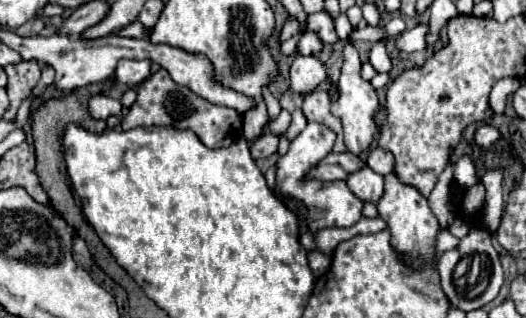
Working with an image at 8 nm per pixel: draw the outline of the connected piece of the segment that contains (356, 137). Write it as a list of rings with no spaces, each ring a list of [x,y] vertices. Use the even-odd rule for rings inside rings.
[[[347,43],[343,53],[345,53],[345,61],[343,61],[341,75],[339,75],[339,81],[337,81],[337,99],[331,103],[331,113],[335,117],[339,117],[341,123],[343,123],[347,151],[359,155],[359,153],[369,151],[371,143],[377,137],[375,115],[379,113],[381,103],[379,103],[379,95],[373,89],[373,85],[361,77],[361,61],[359,61],[359,55],[357,55],[357,49],[351,43]]]

